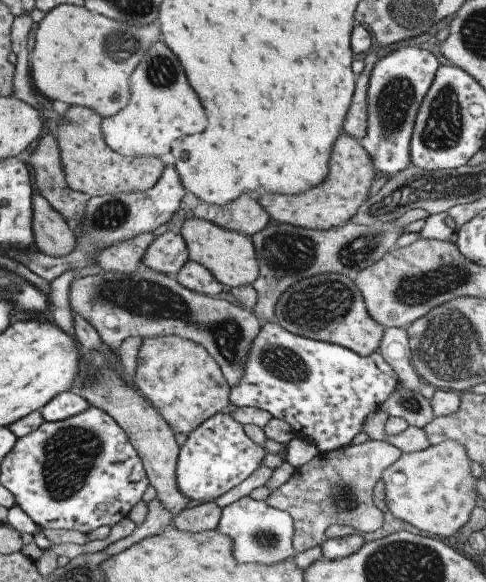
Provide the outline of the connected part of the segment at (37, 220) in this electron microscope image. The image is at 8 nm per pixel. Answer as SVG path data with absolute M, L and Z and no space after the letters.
M40 194L31 195L32 237L36 250L49 256L65 256L76 247L71 226Z

